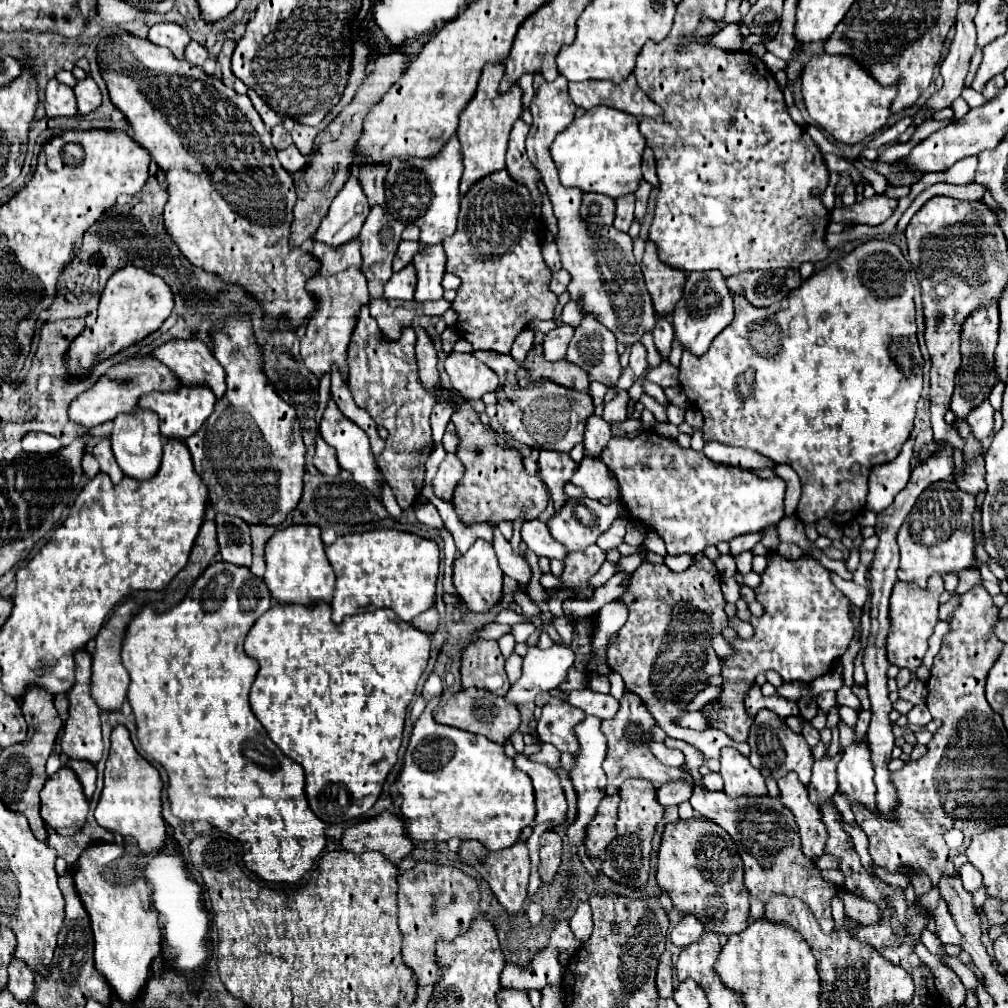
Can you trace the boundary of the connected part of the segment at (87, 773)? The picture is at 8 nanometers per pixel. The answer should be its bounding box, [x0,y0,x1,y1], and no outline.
[70,760,96,798]

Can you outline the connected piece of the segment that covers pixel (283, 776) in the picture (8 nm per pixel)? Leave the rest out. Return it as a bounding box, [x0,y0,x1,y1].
[122,562,326,884]

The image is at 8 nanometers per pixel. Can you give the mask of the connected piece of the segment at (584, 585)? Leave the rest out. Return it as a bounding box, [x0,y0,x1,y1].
[558,546,606,600]

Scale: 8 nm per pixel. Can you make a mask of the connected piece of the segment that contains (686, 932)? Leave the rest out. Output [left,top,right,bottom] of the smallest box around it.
[670,914,704,948]

